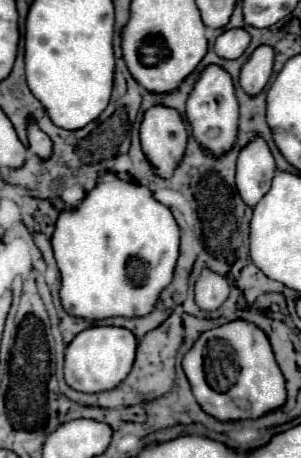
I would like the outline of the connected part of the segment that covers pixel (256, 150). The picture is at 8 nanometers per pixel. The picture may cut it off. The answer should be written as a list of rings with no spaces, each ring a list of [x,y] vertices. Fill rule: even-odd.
[[[254,135],[248,145],[242,147],[236,169],[236,185],[246,205],[254,207],[268,193],[274,173],[276,163],[266,141],[260,135]]]

